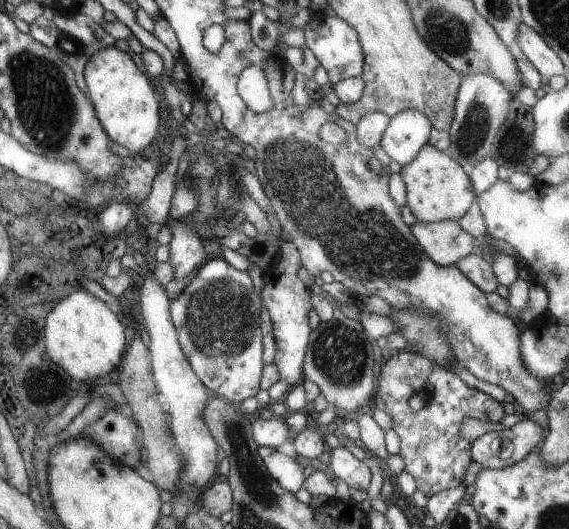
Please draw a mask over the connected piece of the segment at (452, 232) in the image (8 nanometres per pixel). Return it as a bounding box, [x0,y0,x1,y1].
[412,220,475,266]

